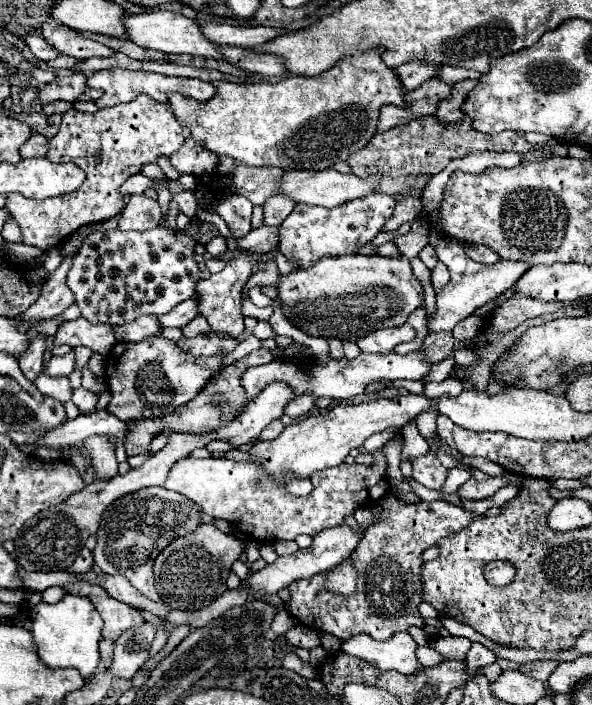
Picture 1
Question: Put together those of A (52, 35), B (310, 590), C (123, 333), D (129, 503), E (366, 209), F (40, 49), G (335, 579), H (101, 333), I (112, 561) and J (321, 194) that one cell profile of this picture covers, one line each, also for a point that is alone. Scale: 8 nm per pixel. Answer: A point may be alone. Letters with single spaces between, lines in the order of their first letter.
A
B
C
D I
E
F
G
H
J

